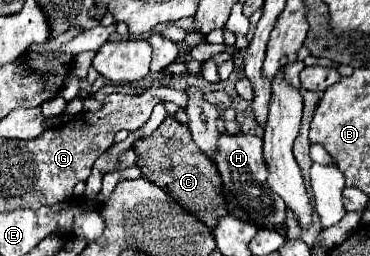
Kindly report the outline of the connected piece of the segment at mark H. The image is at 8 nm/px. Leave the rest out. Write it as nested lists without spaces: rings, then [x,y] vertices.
[[[222,134],[218,142],[216,166],[220,170],[226,190],[234,194],[236,202],[248,212],[254,224],[258,226],[284,226],[286,224],[286,204],[278,194],[270,190],[266,182],[268,168],[262,158],[262,138],[250,136],[250,134],[238,134],[238,136]]]

